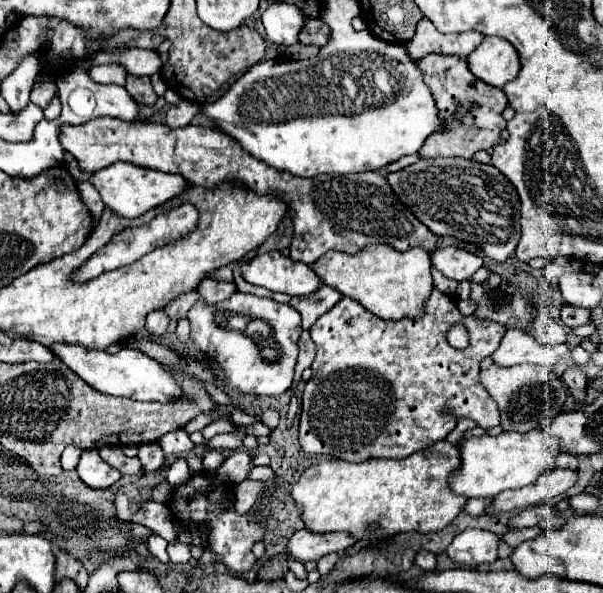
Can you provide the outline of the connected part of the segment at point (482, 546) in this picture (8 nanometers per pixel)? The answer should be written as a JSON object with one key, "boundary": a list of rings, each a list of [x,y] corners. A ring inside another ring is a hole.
{"boundary":[[[466,529],[454,537],[446,553],[454,563],[476,567],[480,563],[496,561],[498,553],[498,535],[482,529]]]}

